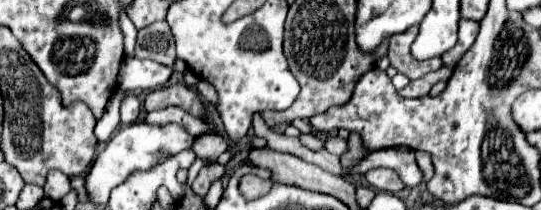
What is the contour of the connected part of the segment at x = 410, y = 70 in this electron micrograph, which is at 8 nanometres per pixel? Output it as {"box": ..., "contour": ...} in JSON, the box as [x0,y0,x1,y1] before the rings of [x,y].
{"box":[389,27,441,81],"contour":[[[411,27],[403,33],[395,33],[391,37],[391,43],[389,43],[389,61],[391,61],[391,67],[397,69],[397,73],[403,73],[407,75],[411,81],[431,73],[431,71],[437,71],[441,65],[439,65],[439,59],[431,59],[431,61],[415,61],[411,57],[411,43],[413,39],[417,37],[417,27]]]}

